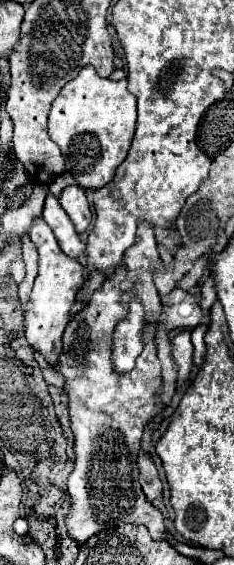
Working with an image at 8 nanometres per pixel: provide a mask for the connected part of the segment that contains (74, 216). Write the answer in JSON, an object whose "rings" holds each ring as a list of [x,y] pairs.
{"rings":[[[67,186],[59,198],[63,210],[69,214],[77,234],[85,232],[91,222],[91,210],[85,196],[85,190],[81,186]]]}

